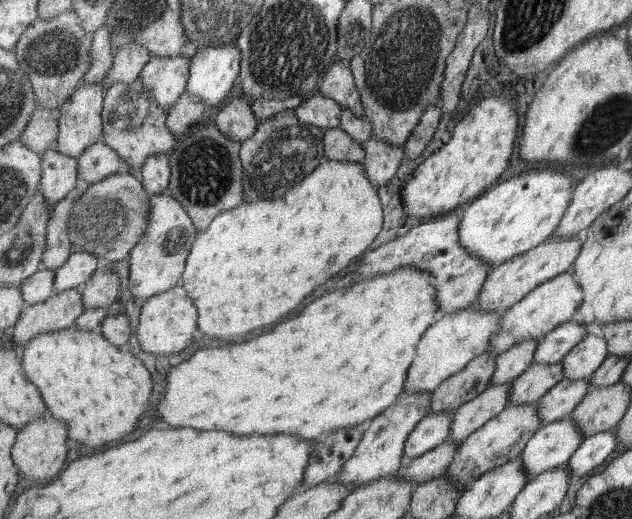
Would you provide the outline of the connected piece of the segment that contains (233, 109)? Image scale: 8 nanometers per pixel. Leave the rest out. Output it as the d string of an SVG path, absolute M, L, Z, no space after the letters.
M247 97L233 99L219 113L217 123L219 129L229 138L244 142L253 137L260 127L260 121L253 109L253 101Z

